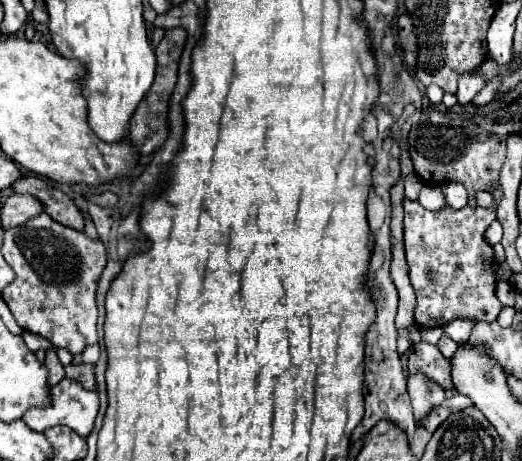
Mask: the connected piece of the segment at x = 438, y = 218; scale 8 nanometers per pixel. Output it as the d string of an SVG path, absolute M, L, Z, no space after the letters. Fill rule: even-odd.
M490 186L492 206L464 206L460 210L444 206L440 210L426 210L420 202L404 200L404 244L406 244L406 258L410 266L410 280L414 284L418 302L416 302L416 324L420 326L446 326L456 318L472 318L476 322L496 322L502 304L496 298L496 266L494 266L494 252L492 246L484 240L486 228L496 220L496 208L502 200L502 186ZM426 270L434 270L434 280L426 276Z

